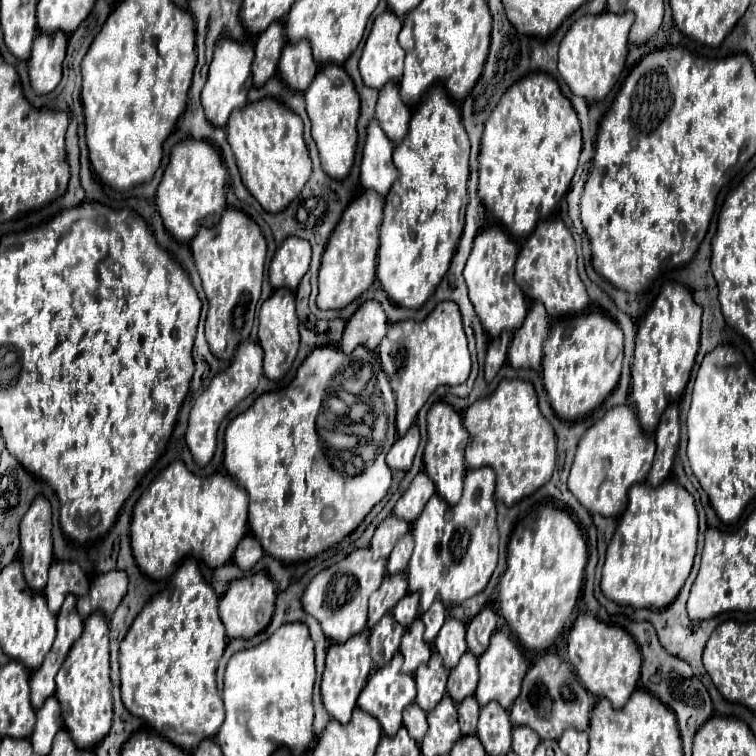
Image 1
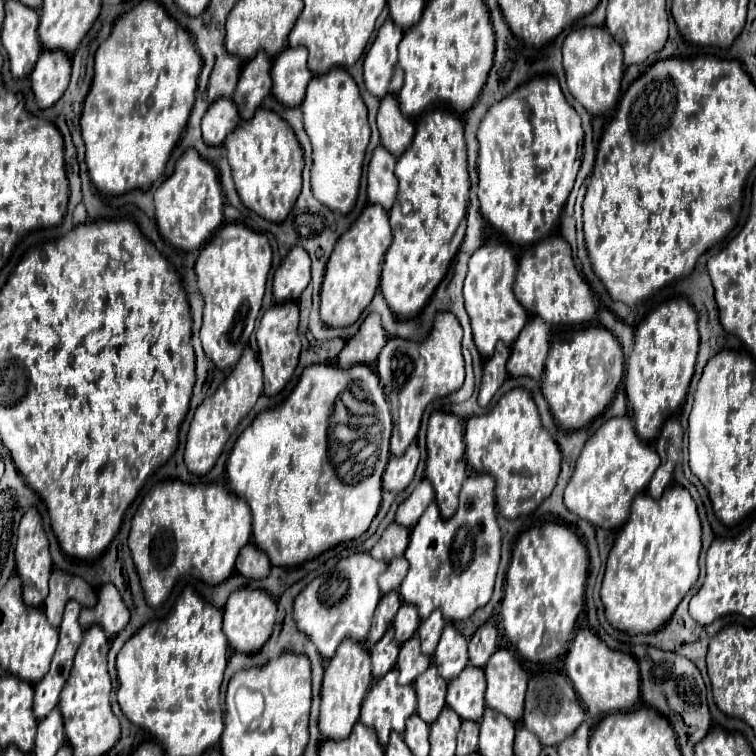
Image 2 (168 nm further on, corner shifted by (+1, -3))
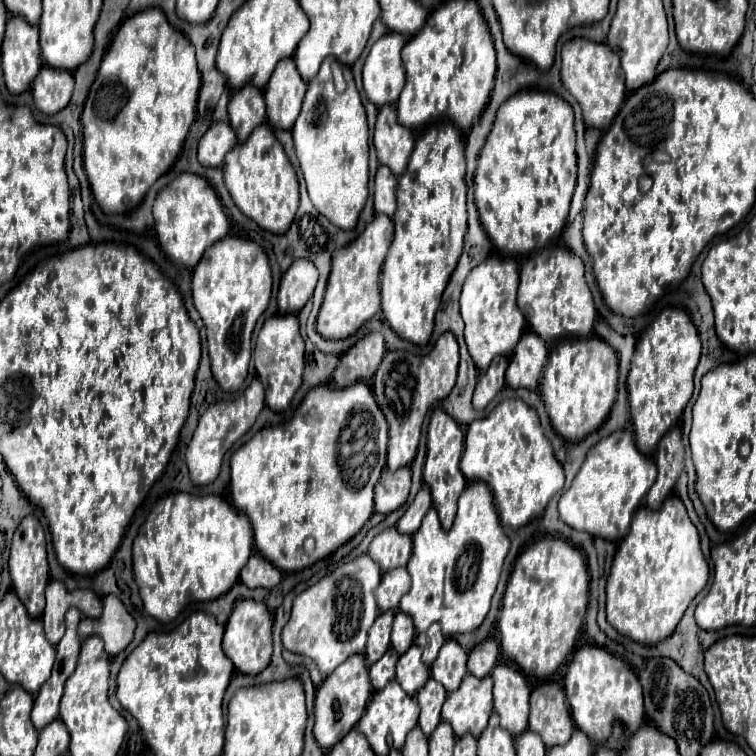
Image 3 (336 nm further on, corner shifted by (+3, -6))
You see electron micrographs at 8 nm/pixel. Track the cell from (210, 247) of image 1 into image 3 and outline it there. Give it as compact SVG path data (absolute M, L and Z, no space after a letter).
M226 236L212 244L192 274L192 298L194 306L206 326L208 352L212 362L212 374L216 382L226 390L238 390L248 372L252 356L252 330L258 318L268 308L272 294L272 270L270 260L262 246L254 240Z

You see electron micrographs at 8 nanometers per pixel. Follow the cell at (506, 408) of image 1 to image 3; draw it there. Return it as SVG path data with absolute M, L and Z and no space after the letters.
M510 398L510 400L500 402L490 412L490 416L474 420L468 426L460 468L468 480L480 480L490 486L490 490L494 494L496 508L498 508L498 516L500 516L502 524L508 528L520 528L520 526L528 524L530 520L538 518L544 512L550 498L564 486L562 464L556 460L556 456L552 452L552 444L548 442L548 438L542 432L538 414L534 408L530 408L520 398Z

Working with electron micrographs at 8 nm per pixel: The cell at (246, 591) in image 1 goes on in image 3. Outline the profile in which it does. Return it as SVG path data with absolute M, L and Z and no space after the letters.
M238 600L226 622L224 632L224 652L232 660L238 672L256 676L270 664L272 656L272 614L264 602Z

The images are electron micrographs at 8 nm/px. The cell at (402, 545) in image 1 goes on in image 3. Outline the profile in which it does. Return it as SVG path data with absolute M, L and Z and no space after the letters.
M394 568L390 572L384 572L382 582L376 590L376 600L378 600L380 612L396 610L400 598L408 592L408 588L410 588L410 576L408 576L406 568Z

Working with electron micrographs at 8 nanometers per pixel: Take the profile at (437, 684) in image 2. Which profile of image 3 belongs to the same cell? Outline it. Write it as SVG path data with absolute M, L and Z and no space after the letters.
M430 678L420 692L416 694L418 706L420 706L420 718L418 718L418 726L422 728L422 732L426 736L430 736L434 732L434 728L440 724L440 710L442 704L446 700L446 690L442 688L442 684L438 684L434 678Z

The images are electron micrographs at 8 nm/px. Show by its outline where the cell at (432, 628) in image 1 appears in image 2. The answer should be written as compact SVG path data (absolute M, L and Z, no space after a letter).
M436 609L436 613L432 613L432 617L428 617L428 619L424 619L420 623L418 637L422 641L424 655L434 655L438 639L440 639L440 635L444 631L444 625L446 625L446 621L444 621L444 617L442 617L442 613L438 609Z

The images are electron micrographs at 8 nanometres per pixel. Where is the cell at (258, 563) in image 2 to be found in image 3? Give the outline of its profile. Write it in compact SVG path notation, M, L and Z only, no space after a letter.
M254 554L242 568L240 580L248 588L274 588L282 580L282 572L274 564L270 564L270 560L266 560L264 556Z

